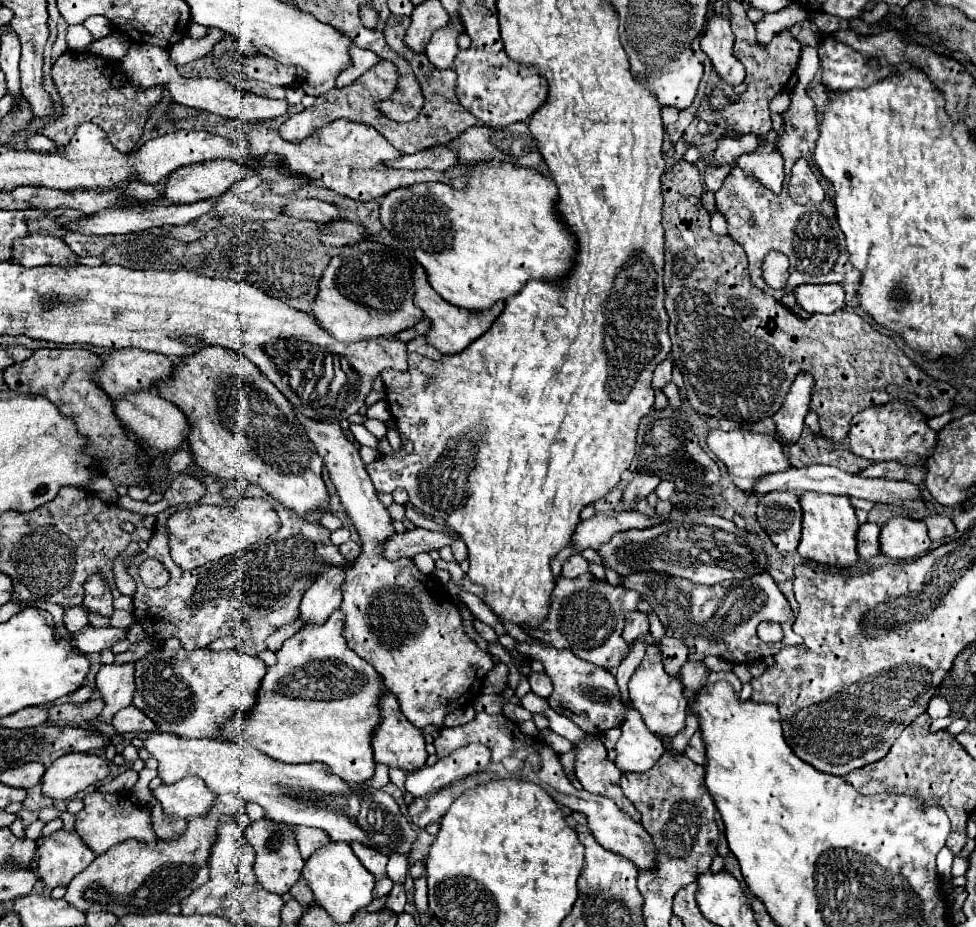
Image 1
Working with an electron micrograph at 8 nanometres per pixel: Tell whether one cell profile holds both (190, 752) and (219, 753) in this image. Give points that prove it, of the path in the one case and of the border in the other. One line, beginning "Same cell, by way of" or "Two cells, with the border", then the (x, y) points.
Same cell, by way of (190, 755)

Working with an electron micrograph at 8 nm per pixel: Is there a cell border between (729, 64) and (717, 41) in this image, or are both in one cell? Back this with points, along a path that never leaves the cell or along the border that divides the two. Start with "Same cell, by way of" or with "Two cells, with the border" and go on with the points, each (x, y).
Same cell, by way of (719, 56)

